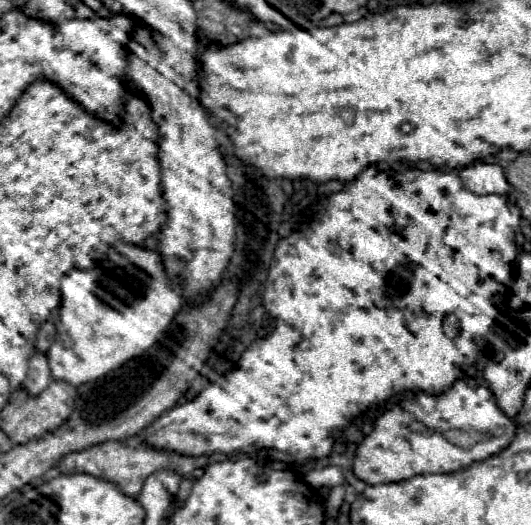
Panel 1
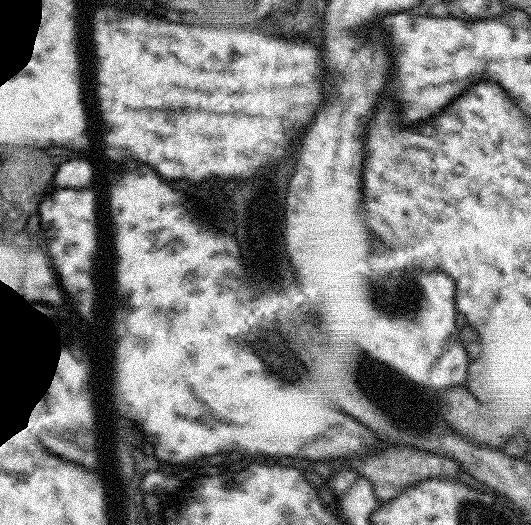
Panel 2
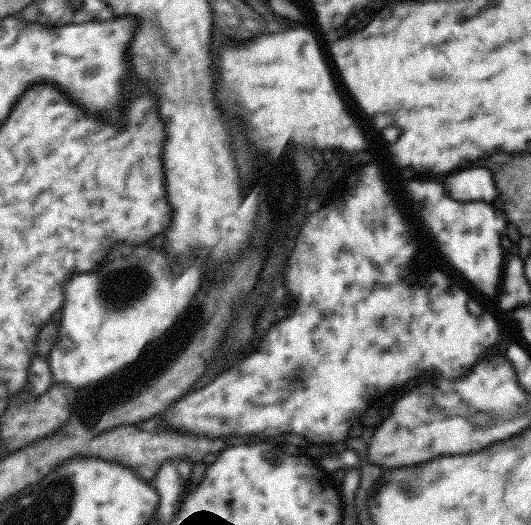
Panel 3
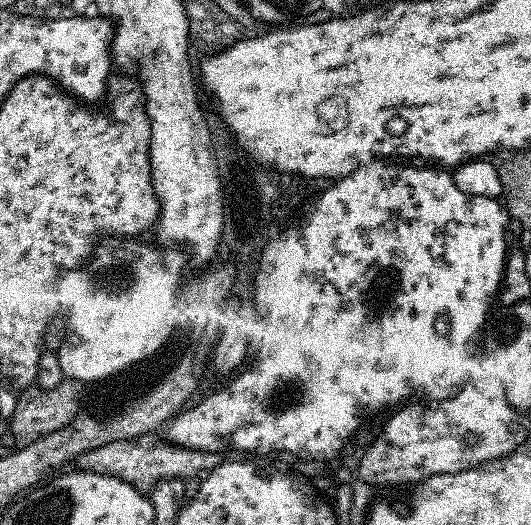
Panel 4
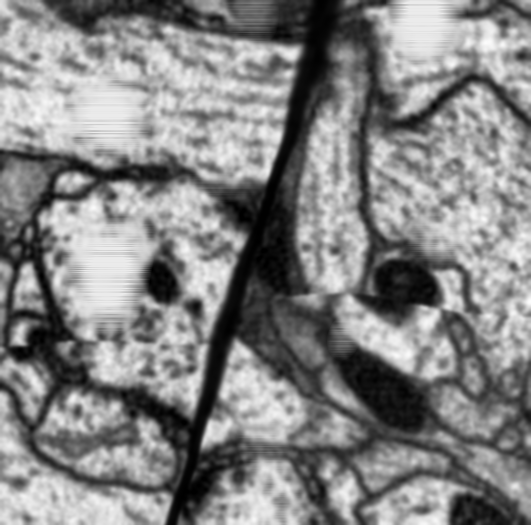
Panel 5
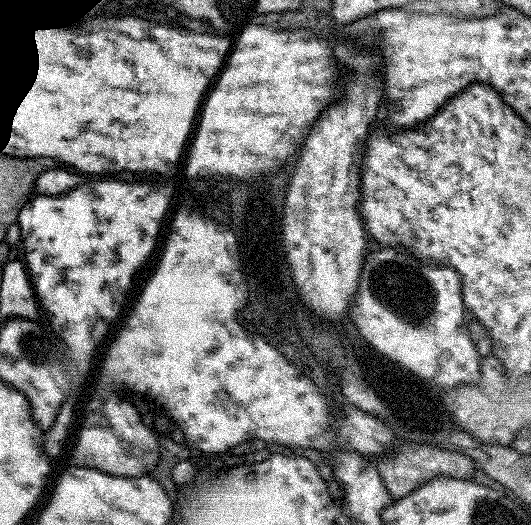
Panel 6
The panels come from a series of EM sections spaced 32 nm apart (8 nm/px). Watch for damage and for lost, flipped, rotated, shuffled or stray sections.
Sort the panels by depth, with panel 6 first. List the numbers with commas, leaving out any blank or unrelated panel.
6, 5, 2, 1, 3, 4

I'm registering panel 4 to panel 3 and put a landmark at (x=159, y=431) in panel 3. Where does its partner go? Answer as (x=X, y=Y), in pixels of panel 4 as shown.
(x=153, y=447)

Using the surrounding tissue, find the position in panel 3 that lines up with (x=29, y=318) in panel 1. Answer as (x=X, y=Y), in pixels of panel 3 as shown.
(x=30, y=322)

